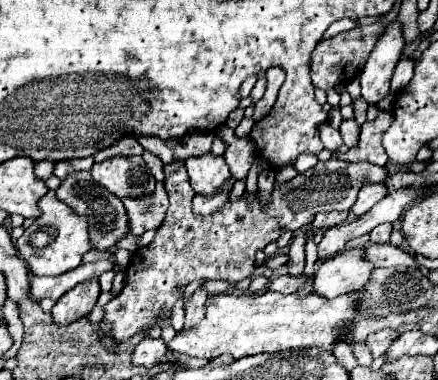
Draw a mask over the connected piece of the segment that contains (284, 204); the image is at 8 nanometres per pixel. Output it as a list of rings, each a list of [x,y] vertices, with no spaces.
[[[332,156],[328,162],[318,162],[314,168],[296,174],[296,178],[274,184],[270,202],[262,208],[258,196],[248,202],[246,196],[228,200],[218,212],[198,216],[192,212],[194,190],[188,182],[184,162],[170,162],[164,166],[164,186],[170,196],[166,222],[156,230],[154,240],[132,254],[126,268],[124,290],[106,304],[104,320],[112,326],[116,340],[126,340],[144,326],[152,328],[160,314],[170,320],[174,302],[184,288],[194,280],[226,280],[240,282],[254,274],[254,258],[266,244],[276,242],[284,230],[296,232],[312,224],[314,216],[332,210],[350,210],[356,202],[358,190],[366,182],[384,182],[388,170],[370,162],[342,162]]]

